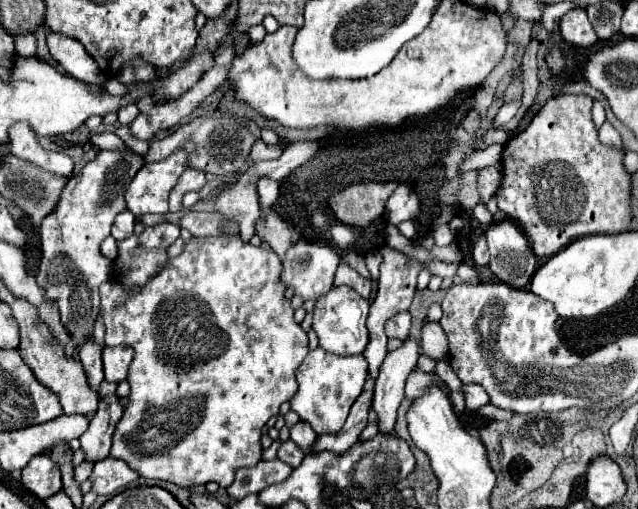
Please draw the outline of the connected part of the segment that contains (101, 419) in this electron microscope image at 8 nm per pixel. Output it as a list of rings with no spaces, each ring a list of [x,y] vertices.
[[[117,394],[105,396],[99,404],[95,418],[91,418],[89,428],[81,434],[81,450],[85,452],[87,462],[99,462],[109,456],[111,450],[111,434],[115,430],[117,420],[123,414],[123,406],[117,402]]]

